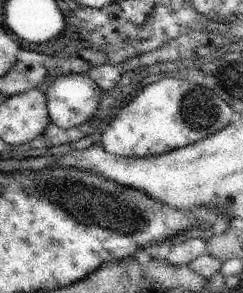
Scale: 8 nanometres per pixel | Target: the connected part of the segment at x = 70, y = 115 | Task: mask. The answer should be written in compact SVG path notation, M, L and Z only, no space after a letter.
M86 73L57 76L46 92L51 122L64 130L90 122L103 94Z

